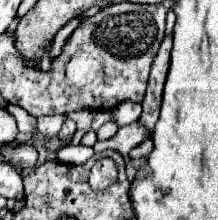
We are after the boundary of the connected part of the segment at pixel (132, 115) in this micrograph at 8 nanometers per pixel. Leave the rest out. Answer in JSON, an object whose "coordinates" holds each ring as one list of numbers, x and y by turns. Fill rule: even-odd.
{"coordinates":[[122,102,118,108,112,110,114,122,116,122,118,126,128,126,128,124,136,122,138,116,140,116,140,112,142,112,140,104,132,104,132,102]]}

